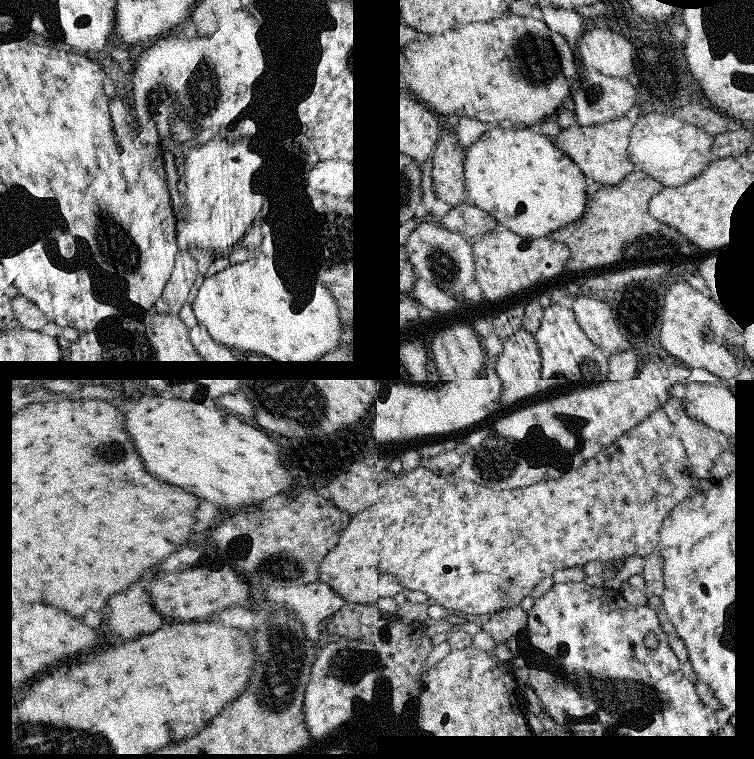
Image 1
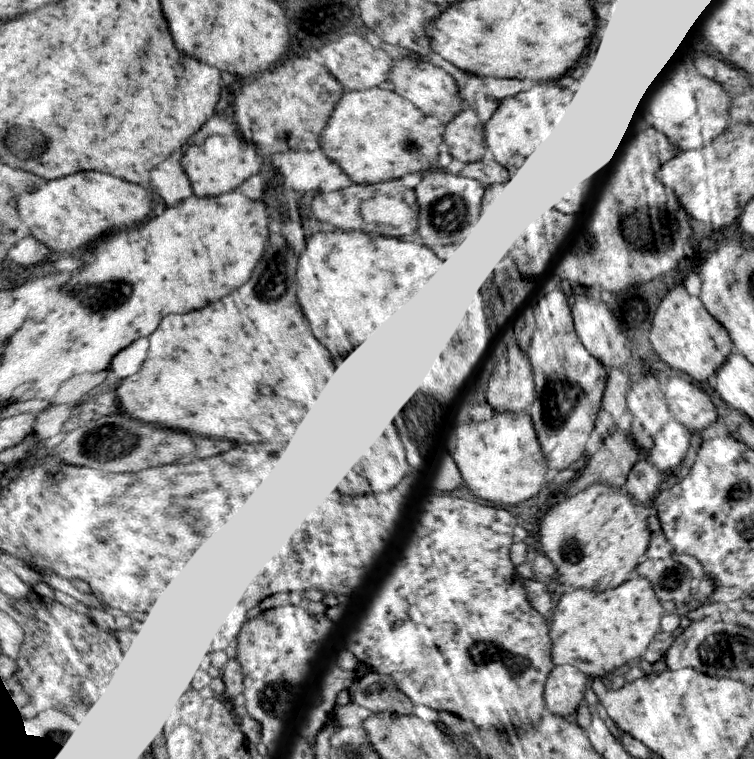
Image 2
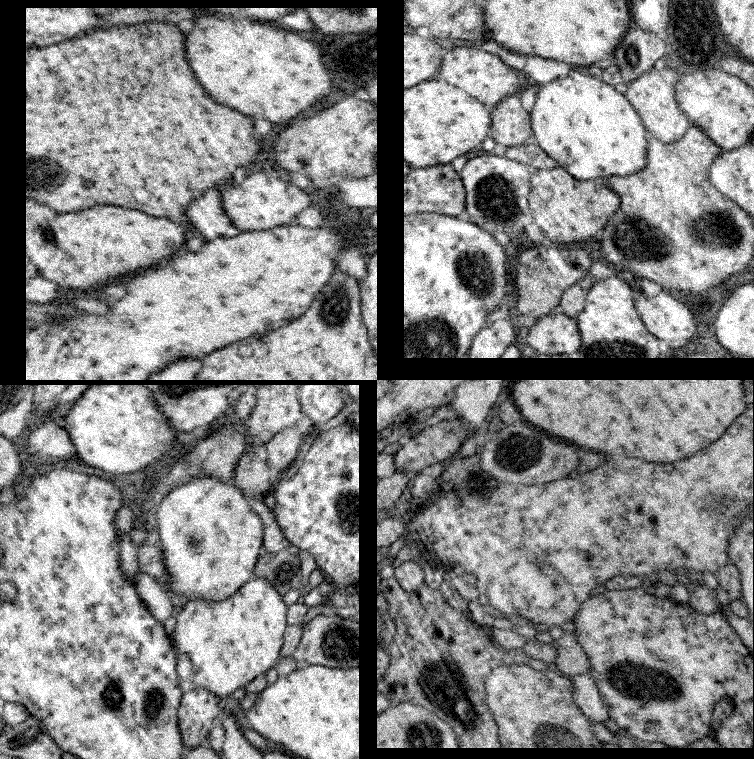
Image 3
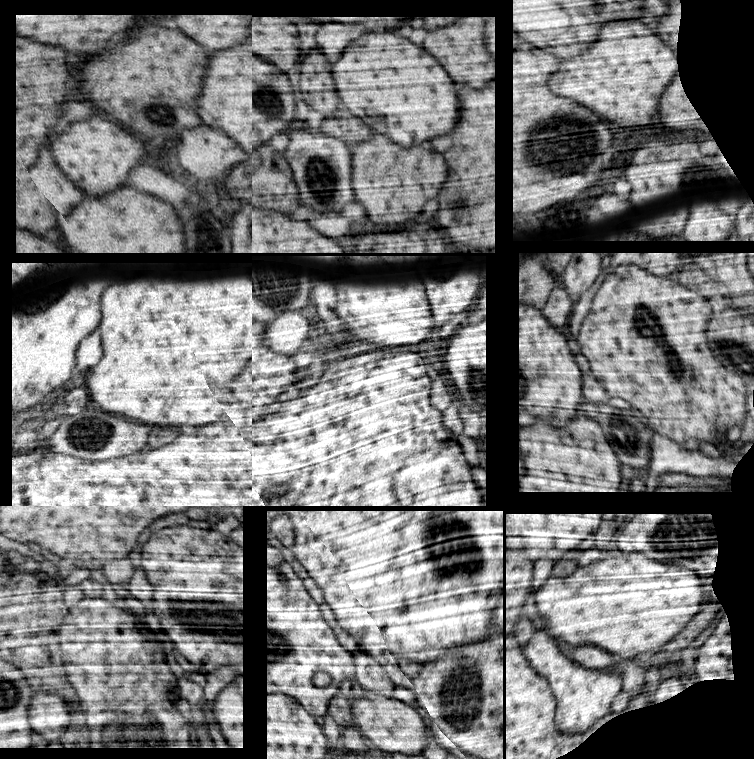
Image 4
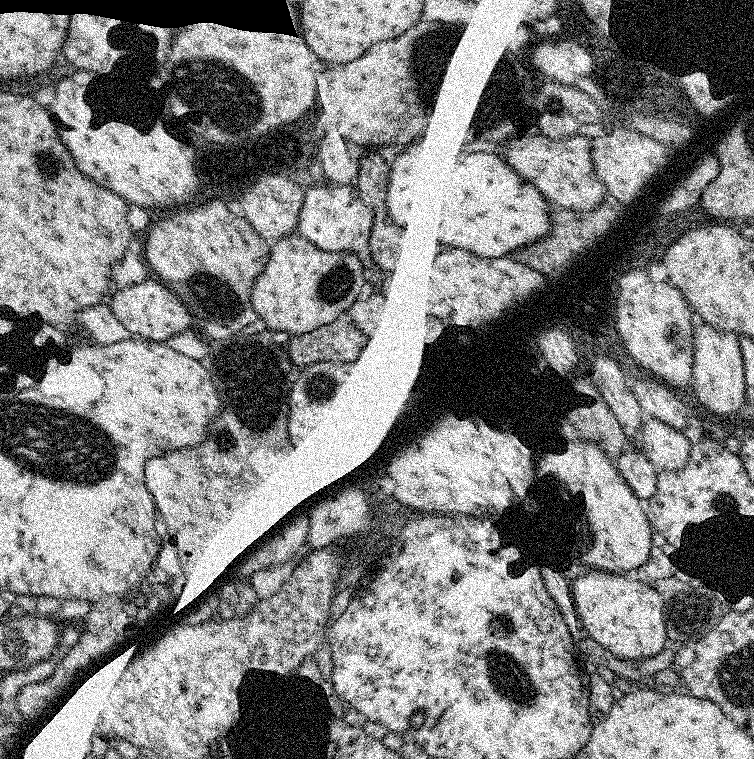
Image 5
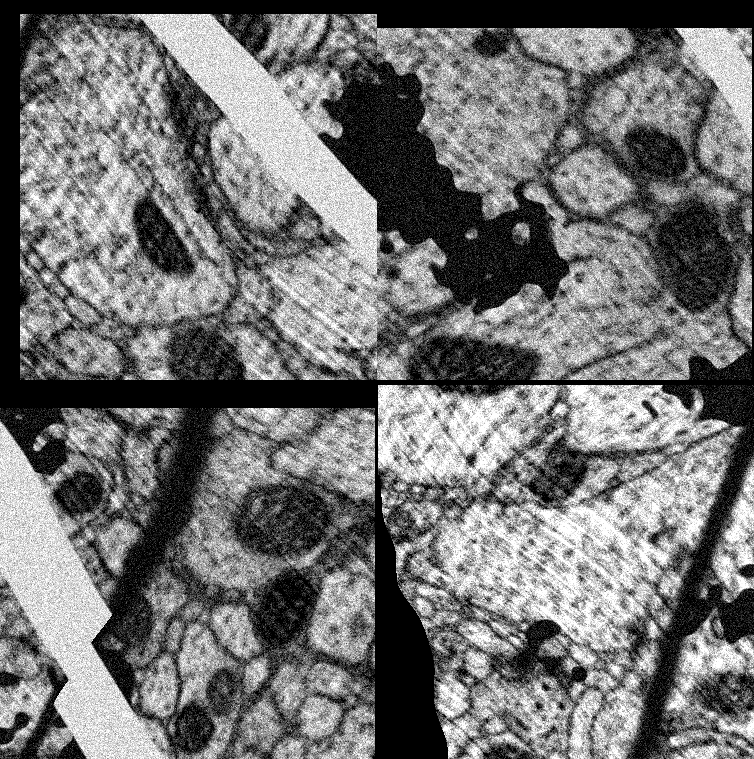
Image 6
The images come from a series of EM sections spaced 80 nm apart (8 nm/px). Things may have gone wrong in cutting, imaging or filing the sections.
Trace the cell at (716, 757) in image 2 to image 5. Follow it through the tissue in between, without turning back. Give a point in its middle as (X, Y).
(669, 753)

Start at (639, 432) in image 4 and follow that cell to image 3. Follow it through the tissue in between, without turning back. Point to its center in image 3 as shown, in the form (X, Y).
(282, 569)

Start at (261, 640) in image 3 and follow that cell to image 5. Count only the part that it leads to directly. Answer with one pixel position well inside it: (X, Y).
(622, 618)

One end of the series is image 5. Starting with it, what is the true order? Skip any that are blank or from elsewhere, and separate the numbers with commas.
5, 6, 1, 4, 2, 3

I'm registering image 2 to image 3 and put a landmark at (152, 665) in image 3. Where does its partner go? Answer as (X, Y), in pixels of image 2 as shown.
(519, 642)

